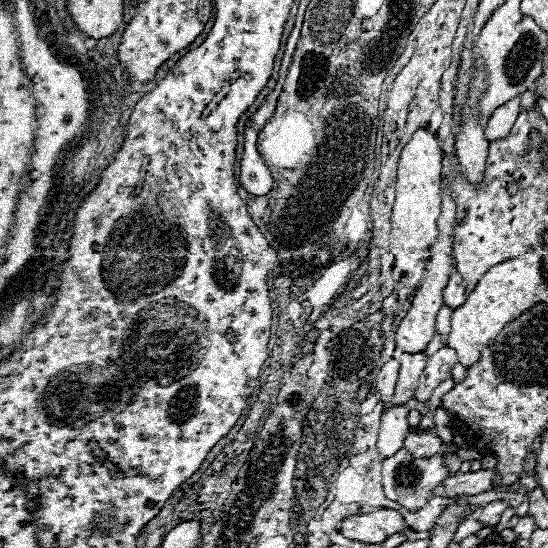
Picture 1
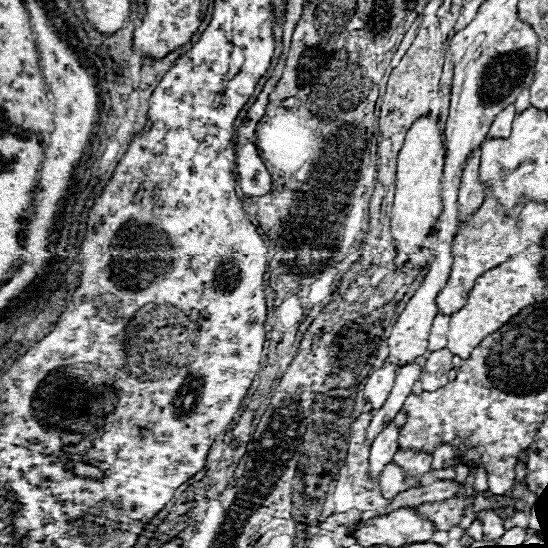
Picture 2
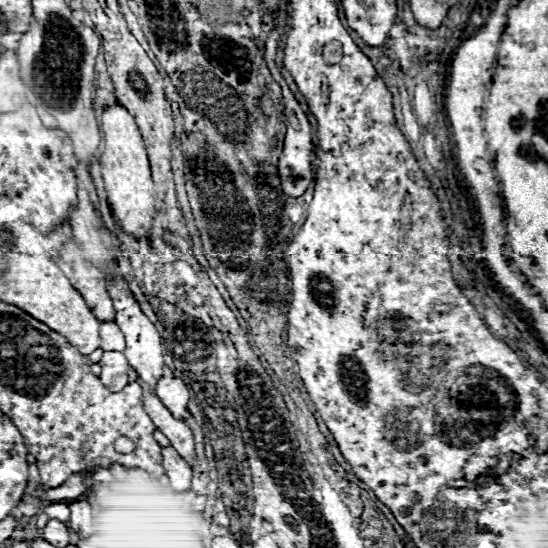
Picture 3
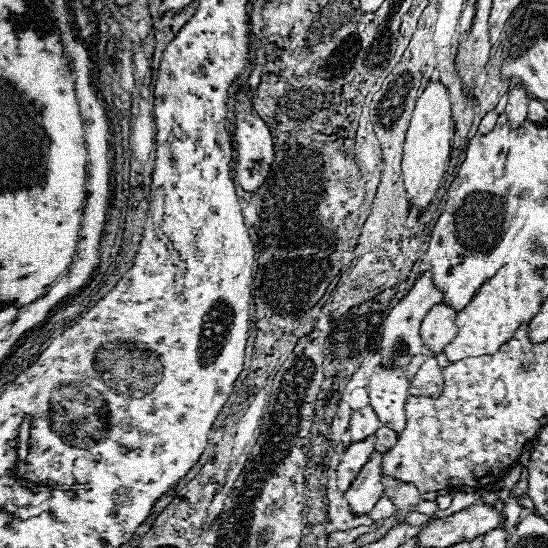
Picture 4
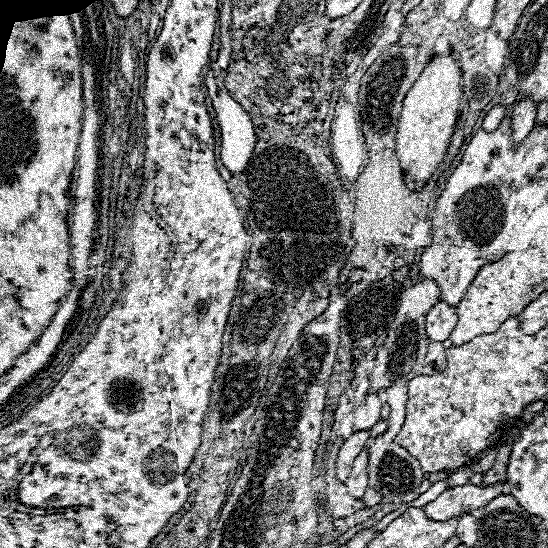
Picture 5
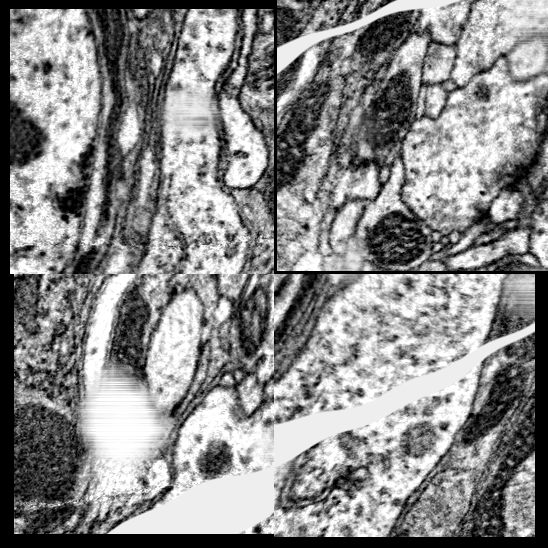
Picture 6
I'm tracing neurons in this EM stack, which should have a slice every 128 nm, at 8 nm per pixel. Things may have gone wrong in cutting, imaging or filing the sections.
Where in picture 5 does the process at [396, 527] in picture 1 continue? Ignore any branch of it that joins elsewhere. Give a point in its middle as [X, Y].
[452, 503]

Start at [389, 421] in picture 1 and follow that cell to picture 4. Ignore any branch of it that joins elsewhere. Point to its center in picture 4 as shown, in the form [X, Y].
[367, 491]

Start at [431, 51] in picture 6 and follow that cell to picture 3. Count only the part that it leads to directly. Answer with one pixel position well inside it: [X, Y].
[84, 276]

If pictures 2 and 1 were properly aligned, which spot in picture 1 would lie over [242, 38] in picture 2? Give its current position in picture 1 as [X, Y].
[242, 38]

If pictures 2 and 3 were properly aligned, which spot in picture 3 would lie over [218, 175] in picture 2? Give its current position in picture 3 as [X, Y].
[329, 175]

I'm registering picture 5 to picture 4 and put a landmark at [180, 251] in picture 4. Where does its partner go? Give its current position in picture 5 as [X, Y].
[166, 233]

